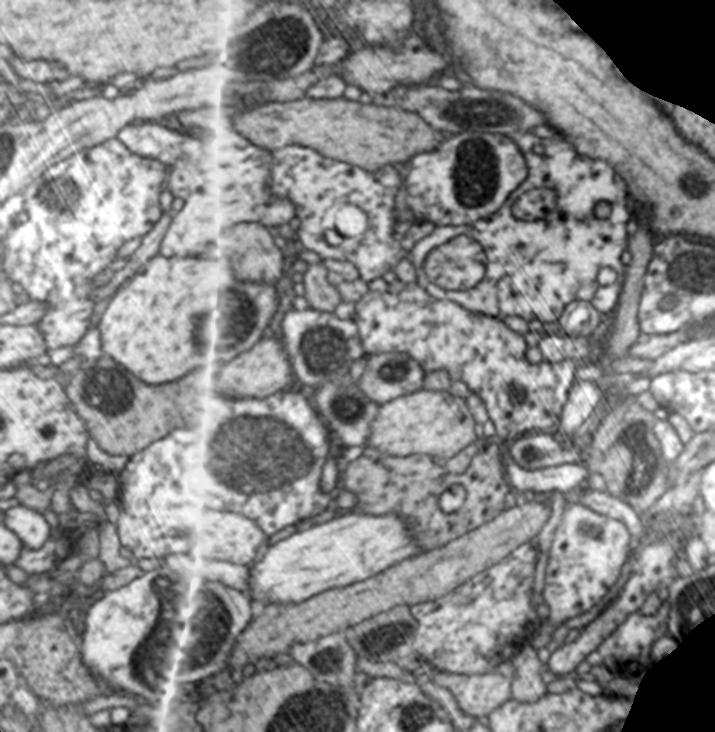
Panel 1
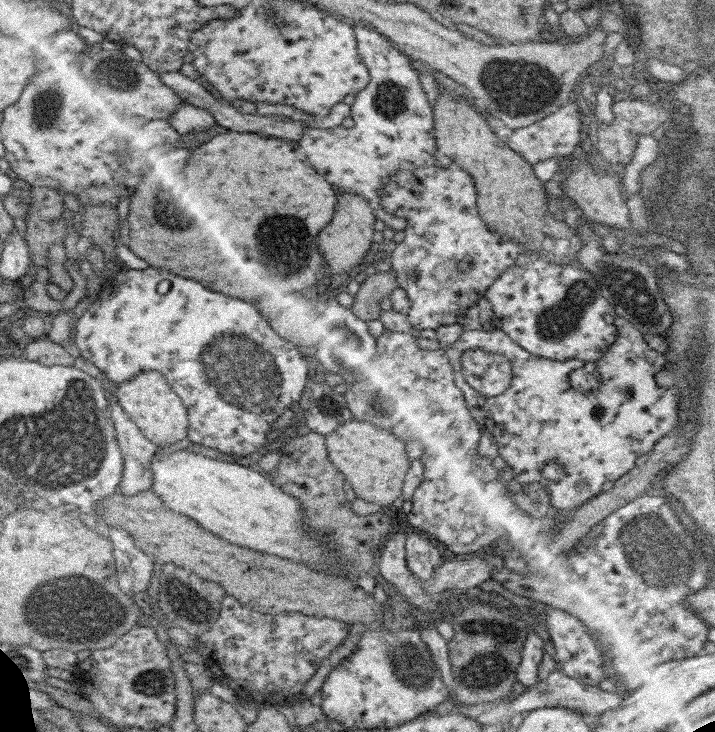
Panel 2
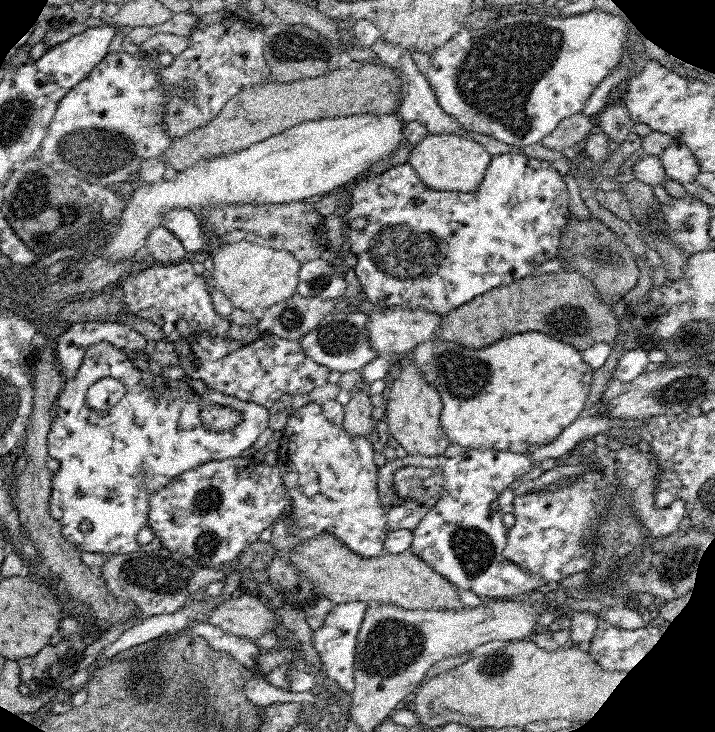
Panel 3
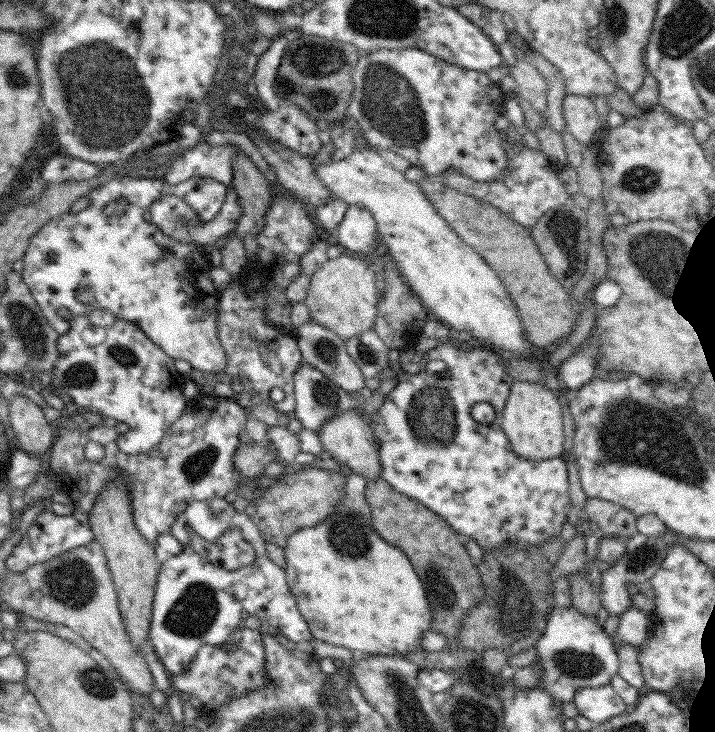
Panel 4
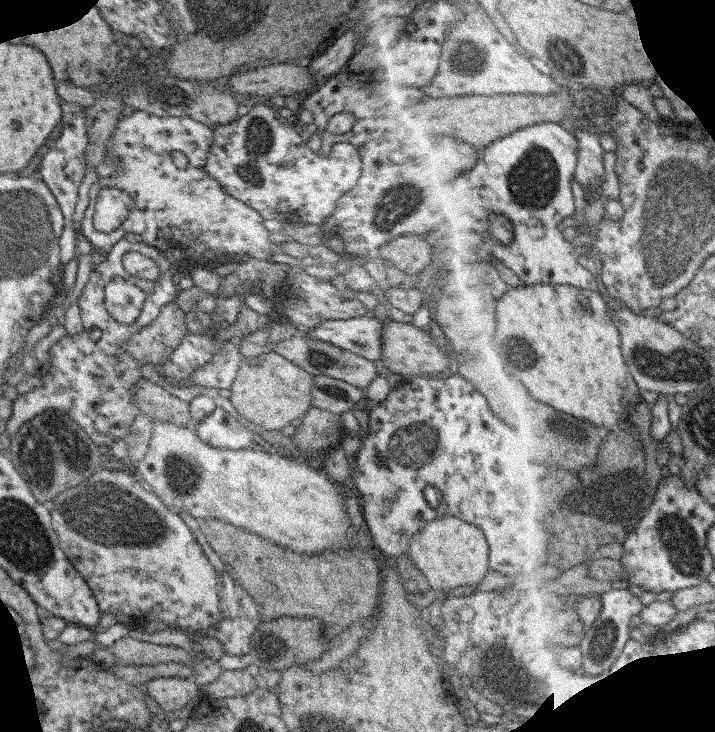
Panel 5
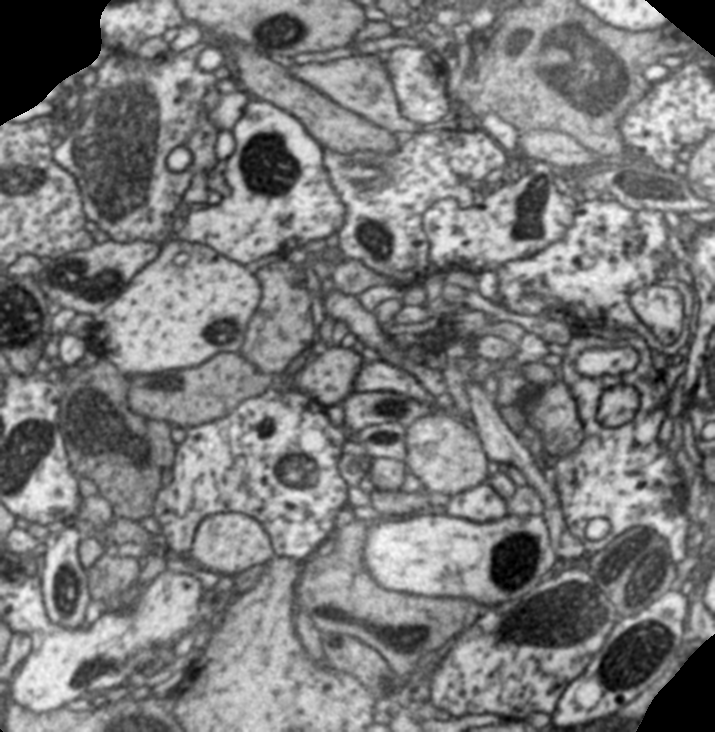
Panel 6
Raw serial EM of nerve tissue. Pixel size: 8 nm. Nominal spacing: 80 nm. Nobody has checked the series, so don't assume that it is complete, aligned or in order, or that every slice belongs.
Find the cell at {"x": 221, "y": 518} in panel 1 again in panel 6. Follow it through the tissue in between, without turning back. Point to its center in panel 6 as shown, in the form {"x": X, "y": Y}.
{"x": 231, "y": 542}

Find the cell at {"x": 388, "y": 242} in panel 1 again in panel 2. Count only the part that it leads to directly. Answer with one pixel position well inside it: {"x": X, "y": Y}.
{"x": 456, "y": 256}

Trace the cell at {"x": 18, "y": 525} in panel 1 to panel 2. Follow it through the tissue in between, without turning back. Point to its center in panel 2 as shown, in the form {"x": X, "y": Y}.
{"x": 16, "y": 260}

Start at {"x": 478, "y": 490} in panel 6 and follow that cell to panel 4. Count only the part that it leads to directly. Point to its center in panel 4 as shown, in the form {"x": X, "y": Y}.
{"x": 357, "y": 231}

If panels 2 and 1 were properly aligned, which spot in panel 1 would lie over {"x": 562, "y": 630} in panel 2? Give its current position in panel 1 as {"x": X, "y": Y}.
{"x": 672, "y": 391}

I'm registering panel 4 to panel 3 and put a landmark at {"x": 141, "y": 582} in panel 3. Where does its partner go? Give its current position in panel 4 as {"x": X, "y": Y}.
{"x": 19, "y": 330}

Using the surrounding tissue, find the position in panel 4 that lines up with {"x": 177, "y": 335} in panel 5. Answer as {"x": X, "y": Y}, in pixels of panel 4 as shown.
{"x": 258, "y": 232}

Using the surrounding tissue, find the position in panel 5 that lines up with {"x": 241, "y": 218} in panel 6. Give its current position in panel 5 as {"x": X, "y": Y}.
{"x": 543, "y": 244}

